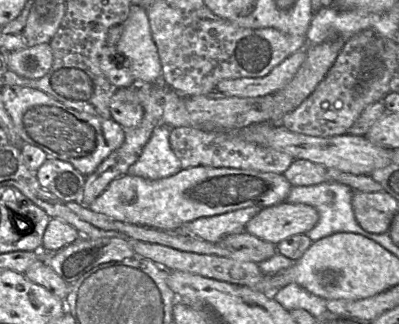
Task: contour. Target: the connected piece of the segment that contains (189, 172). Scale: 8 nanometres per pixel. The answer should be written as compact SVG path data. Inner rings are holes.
M294 159L283 174L209 166L181 169L172 176L158 180L150 180L128 173L114 179L90 204L89 209L129 224L156 228L166 232L183 232L183 225L198 218L220 215L247 207L267 208L285 201L292 186L312 186L325 182L340 183L349 186L354 191L367 193L383 191L382 186L374 181L370 175L354 175L347 172L330 170L305 159Z

